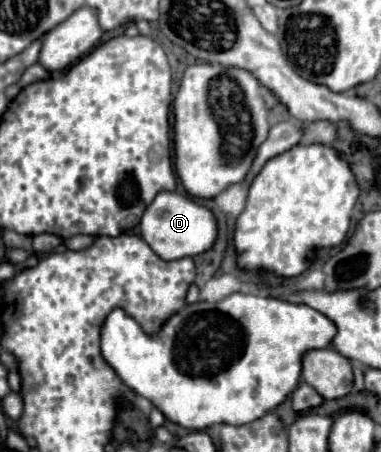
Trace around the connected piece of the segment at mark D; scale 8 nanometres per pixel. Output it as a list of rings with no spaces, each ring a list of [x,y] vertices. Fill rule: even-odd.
[[[161,191],[155,197],[155,201],[145,209],[141,223],[139,223],[139,231],[145,243],[161,259],[171,261],[171,259],[181,259],[181,257],[195,257],[211,249],[211,245],[217,239],[217,221],[207,207],[195,203],[191,197]]]

